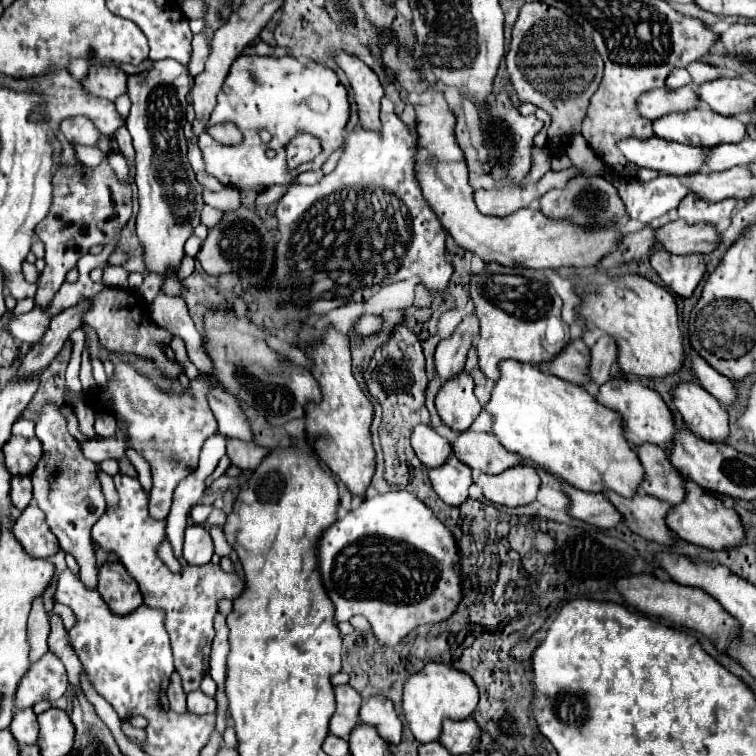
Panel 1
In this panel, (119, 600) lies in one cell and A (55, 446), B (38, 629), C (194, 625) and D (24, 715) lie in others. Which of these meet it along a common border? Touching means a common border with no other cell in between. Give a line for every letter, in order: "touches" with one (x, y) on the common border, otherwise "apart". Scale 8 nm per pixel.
A: touches (97, 577)
B: apart
C: touches (133, 578)
D: apart

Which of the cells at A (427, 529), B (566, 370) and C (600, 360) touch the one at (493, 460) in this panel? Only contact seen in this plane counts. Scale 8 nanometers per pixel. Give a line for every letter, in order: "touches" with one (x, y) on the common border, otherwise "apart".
A: apart
B: apart
C: apart

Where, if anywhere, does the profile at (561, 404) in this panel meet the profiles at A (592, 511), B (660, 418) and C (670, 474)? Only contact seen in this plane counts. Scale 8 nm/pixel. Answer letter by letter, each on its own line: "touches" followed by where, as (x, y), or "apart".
A: touches (582, 490)
B: touches (619, 417)
C: touches (643, 469)

